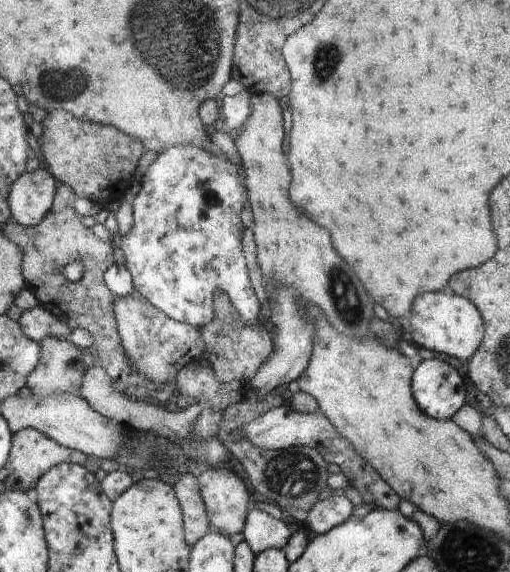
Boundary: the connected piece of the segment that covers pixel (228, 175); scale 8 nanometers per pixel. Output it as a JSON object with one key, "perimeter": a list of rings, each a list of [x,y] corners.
{"perimeter":[[[182,144],[179,146],[168,146],[165,150],[157,155],[157,159],[149,165],[149,169],[141,179],[141,189],[137,193],[137,197],[133,199],[133,219],[135,224],[133,228],[124,237],[118,237],[117,243],[123,255],[123,265],[131,273],[134,290],[144,299],[147,299],[151,305],[155,306],[157,310],[168,315],[169,318],[177,322],[195,326],[196,328],[203,328],[205,325],[212,324],[216,319],[215,315],[215,294],[217,292],[225,292],[230,300],[230,303],[237,309],[241,320],[246,324],[255,322],[257,313],[259,313],[259,301],[249,285],[249,277],[247,277],[247,269],[245,269],[245,261],[243,253],[241,253],[241,211],[247,205],[247,181],[244,167],[238,166],[233,161],[229,161],[225,157],[225,153],[218,147],[206,150],[205,148],[197,148],[196,146],[189,146]]]}

